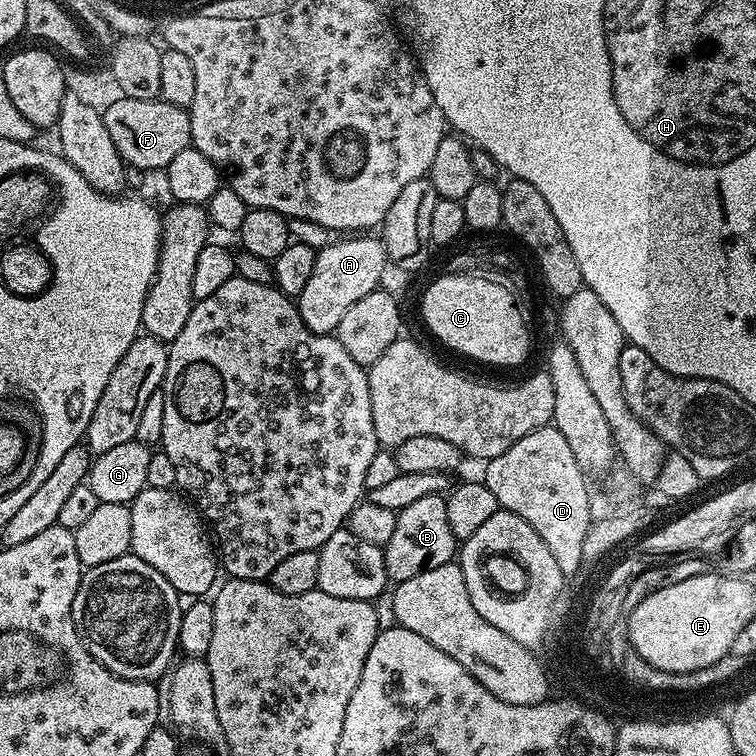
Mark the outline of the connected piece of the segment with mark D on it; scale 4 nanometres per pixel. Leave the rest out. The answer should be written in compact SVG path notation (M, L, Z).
M554 426L539 428L526 438L518 438L510 450L483 465L482 483L494 494L497 505L510 514L518 514L546 542L558 570L572 578L584 564L582 546L587 530L594 521L592 504L588 501L586 473L574 462L574 450Z

